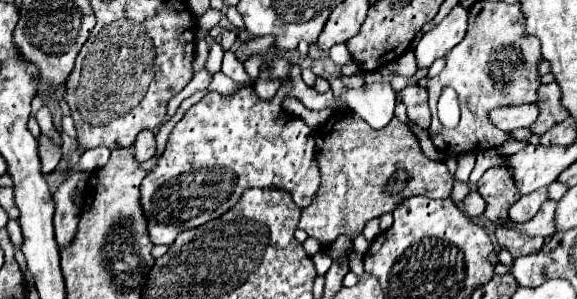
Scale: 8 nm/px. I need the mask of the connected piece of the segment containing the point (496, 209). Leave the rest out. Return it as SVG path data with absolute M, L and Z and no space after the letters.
M494 167L488 169L480 181L478 181L478 193L486 199L486 217L496 223L496 219L508 217L510 205L514 205L520 199L520 193L514 185L512 173L508 167Z

